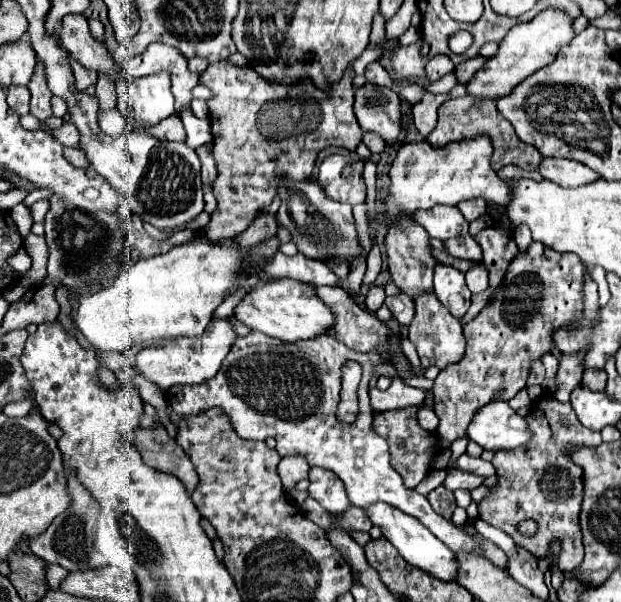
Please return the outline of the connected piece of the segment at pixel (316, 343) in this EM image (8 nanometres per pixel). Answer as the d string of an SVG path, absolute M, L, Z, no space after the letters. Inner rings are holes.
M251 331L247 337L237 339L225 357L221 371L217 371L213 379L199 385L171 387L167 391L167 401L179 415L193 415L219 407L229 417L233 431L237 431L241 439L265 441L267 437L275 437L281 457L301 453L307 457L311 467L333 471L345 483L353 505L365 509L379 501L387 503L419 519L455 553L483 555L481 543L473 535L435 513L427 497L419 495L415 489L407 489L401 475L391 467L387 441L373 431L369 405L369 379L373 377L373 367L377 363L381 363L377 353L357 353L331 335L297 343L281 343L277 339L269 339L261 331ZM347 361L357 361L363 367L359 383L361 413L353 425L345 425L335 419L341 393L341 367Z

